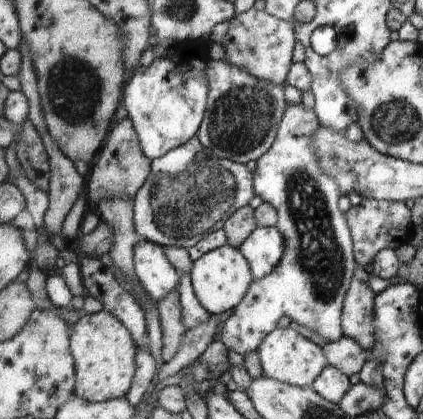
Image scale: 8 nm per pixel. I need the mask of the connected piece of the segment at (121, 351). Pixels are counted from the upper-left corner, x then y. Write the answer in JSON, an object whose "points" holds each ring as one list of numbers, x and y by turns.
{"points":[[102,310,95,314,85,313,72,327,72,352,76,364,76,395,80,399,98,403,111,399,122,399,131,388,136,374,137,350,130,332,112,314]]}

